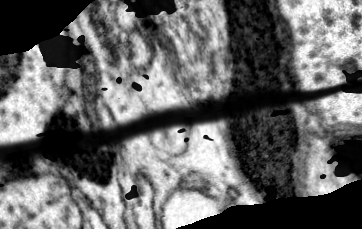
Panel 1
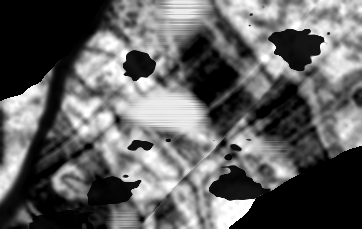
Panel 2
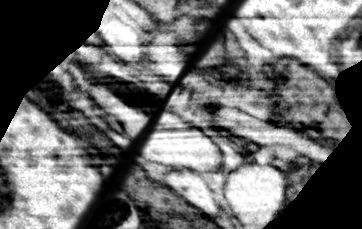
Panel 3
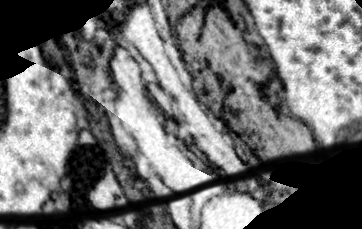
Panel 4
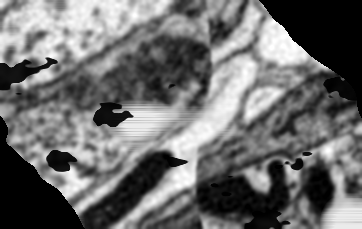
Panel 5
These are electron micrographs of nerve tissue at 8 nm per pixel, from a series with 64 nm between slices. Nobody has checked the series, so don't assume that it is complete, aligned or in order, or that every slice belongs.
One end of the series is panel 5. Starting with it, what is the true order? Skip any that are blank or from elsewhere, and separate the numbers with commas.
5, 3, 4, 2, 1

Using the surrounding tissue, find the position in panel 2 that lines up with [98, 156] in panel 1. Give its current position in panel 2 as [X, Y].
[99, 210]

